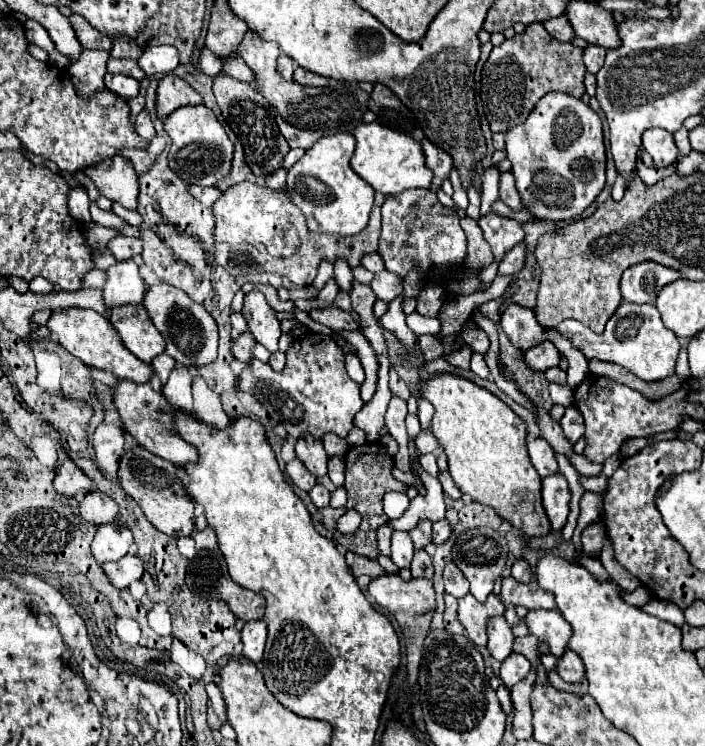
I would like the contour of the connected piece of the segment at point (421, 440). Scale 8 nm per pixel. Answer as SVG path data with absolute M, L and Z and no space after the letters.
M424 430L424 432L420 432L418 438L416 438L416 446L420 448L422 454L426 454L426 452L436 452L440 444L438 444L436 436L432 434L432 430Z

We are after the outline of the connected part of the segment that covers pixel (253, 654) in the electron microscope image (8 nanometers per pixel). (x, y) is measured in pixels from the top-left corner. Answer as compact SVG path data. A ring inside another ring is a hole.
M264 620L246 622L246 626L242 628L242 644L244 644L244 656L254 664L260 662L266 644L266 622Z

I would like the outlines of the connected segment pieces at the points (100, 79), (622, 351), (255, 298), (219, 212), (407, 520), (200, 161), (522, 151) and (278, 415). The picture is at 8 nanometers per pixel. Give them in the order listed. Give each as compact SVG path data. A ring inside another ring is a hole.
M84 50L82 56L68 68L78 94L84 94L84 98L90 98L90 94L96 94L96 90L104 88L108 58L110 58L110 52Z
M622 302L618 306L618 310L614 312L614 316L608 320L602 334L594 334L590 328L586 328L584 324L580 324L576 320L566 320L566 322L558 324L556 330L566 334L586 358L598 358L604 362L620 364L644 382L668 378L676 370L680 344L678 344L678 338L674 336L674 332L662 324L662 318L654 304Z
M252 290L244 298L244 308L242 314L248 322L248 328L256 342L268 348L268 352L278 350L278 338L282 334L280 330L280 320L276 318L276 312L270 308L266 302L264 294L260 290Z
M242 182L230 186L212 206L216 218L214 230L214 258L216 262L226 268L232 276L240 276L252 268L264 272L278 272L290 278L296 286L308 286L318 274L318 264L322 260L330 260L332 264L336 258L346 258L350 268L360 266L360 258L364 252L378 250L380 238L380 208L374 206L370 212L368 226L354 236L338 236L338 234L320 234L312 232L306 226L306 218L300 208L288 198L284 192L270 190L260 184ZM310 248L312 252L306 252Z
M414 448L414 454L412 454L412 462L410 464L412 464L412 470L424 482L426 494L424 496L416 496L410 502L410 508L406 510L406 514L402 514L402 518L398 518L398 520L392 522L394 530L410 530L410 528L416 528L422 520L430 520L430 522L444 520L446 504L444 504L442 486L440 486L440 482L434 476L430 476L430 474L426 474L422 470L418 458L420 458L420 452Z
M206 106L178 108L166 118L164 130L172 138L172 148L168 152L170 168L186 184L212 186L212 184L216 184L220 178L224 178L230 172L234 144L230 142L228 134L224 132L222 124L216 120L216 114L210 108L206 108Z
M562 92L544 94L542 100L536 102L526 122L506 132L506 152L508 160L512 162L512 174L516 178L516 188L522 196L522 202L538 220L558 222L580 218L580 214L598 198L606 184L604 176L606 152L602 140L602 120L588 104L570 94Z
M304 332L302 336L298 336L286 352L286 366L282 372L274 372L266 362L252 358L248 362L248 366L242 370L242 374L238 376L238 390L250 392L266 408L268 416L272 420L276 420L278 424L282 424L286 428L286 432L294 438L300 438L304 434L312 434L314 438L322 438L328 432L334 432L340 438L344 438L354 428L352 426L354 414L364 406L364 402L360 398L360 388L346 374L344 352L336 344L336 340L328 334Z

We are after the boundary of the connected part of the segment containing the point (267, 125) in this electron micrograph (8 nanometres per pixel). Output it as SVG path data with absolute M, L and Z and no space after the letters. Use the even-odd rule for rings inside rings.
M220 72L214 76L214 94L216 94L224 120L228 122L232 132L238 134L238 140L244 146L246 162L252 168L252 172L258 178L264 178L264 176L272 174L274 170L282 168L282 158L290 148L276 126L274 106L270 106L270 102L266 102L266 98L262 98L262 94L258 94L252 84L240 82L226 72Z

